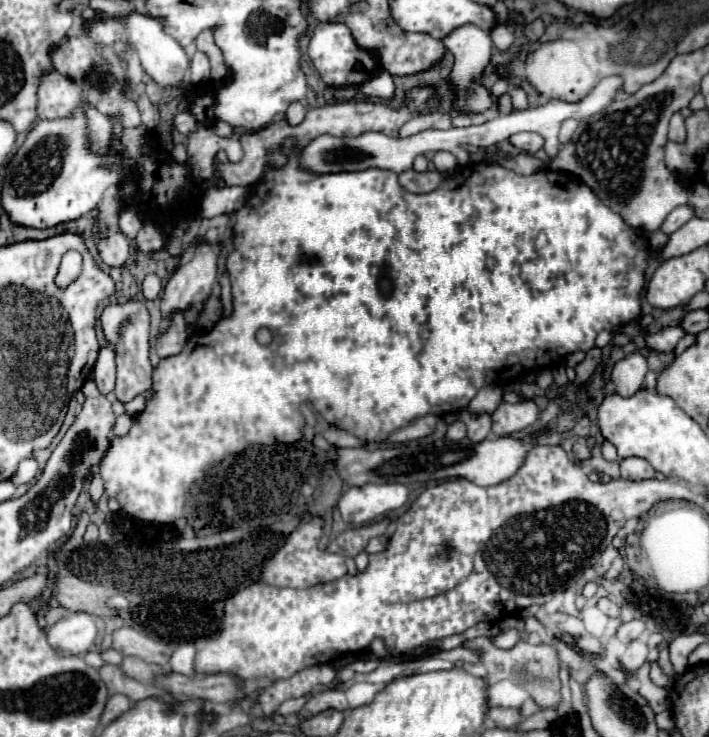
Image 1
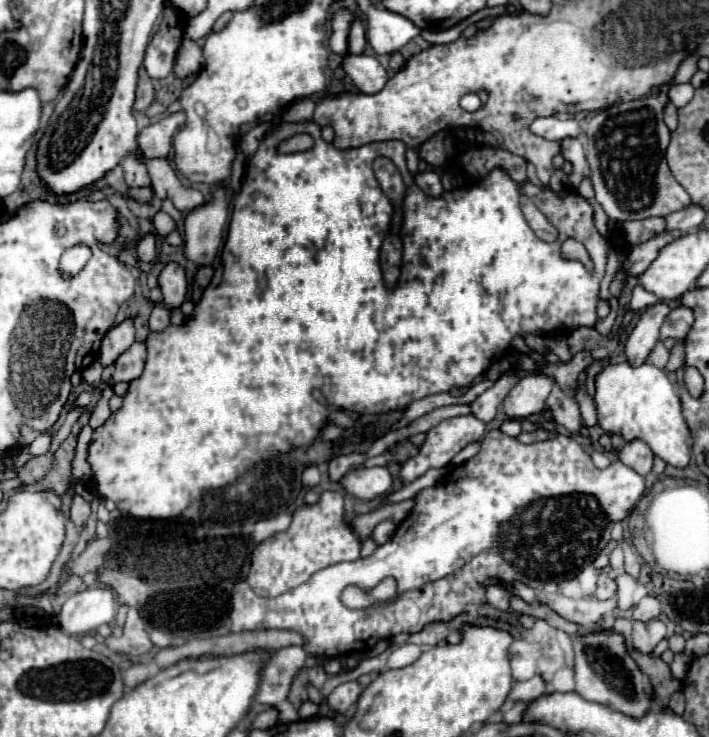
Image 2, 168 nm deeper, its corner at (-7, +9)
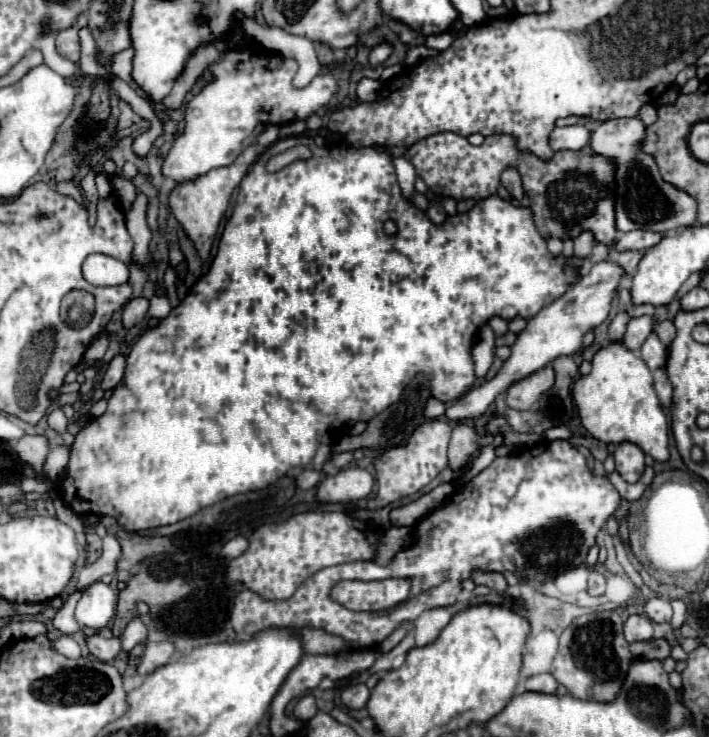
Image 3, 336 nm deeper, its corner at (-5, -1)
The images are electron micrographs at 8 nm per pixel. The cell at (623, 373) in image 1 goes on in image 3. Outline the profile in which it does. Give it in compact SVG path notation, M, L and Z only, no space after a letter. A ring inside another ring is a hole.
M639 316L639 318L631 318L627 324L627 332L623 338L623 344L629 350L639 350L643 346L643 342L649 338L649 334L655 328L655 320L653 316Z

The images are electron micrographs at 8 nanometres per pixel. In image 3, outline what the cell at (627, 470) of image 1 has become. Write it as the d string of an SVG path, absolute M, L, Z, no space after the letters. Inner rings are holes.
M623 442L615 450L615 466L625 482L637 482L645 470L645 454L637 444Z

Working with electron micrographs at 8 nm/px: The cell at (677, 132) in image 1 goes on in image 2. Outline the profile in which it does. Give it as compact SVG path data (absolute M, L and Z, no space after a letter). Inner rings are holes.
M671 102L665 104L665 108L663 108L663 118L665 118L665 124L667 124L669 130L675 130L675 128L677 128L677 108L675 108Z

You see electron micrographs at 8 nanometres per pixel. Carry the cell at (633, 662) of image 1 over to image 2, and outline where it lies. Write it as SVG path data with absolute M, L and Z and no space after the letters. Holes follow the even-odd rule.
M633 620L633 646L639 652L653 652L653 648L667 638L667 628L661 620L649 620L649 622L639 622Z

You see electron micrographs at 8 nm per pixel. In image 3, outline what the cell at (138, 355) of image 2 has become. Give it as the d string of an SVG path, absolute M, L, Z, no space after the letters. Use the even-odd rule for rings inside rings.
M117 354L111 360L111 364L109 364L109 368L107 368L105 376L103 376L103 388L105 390L107 388L115 388L121 382L123 374L125 374L125 356L123 354Z

